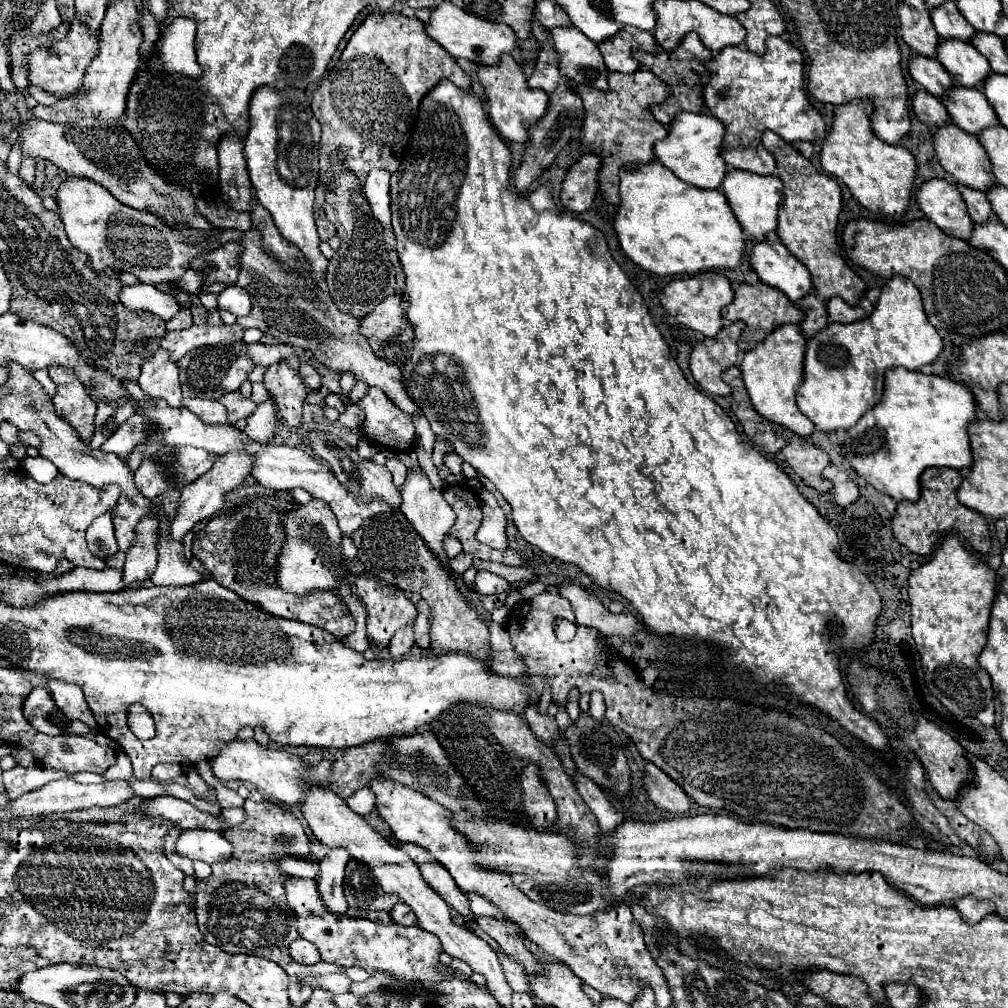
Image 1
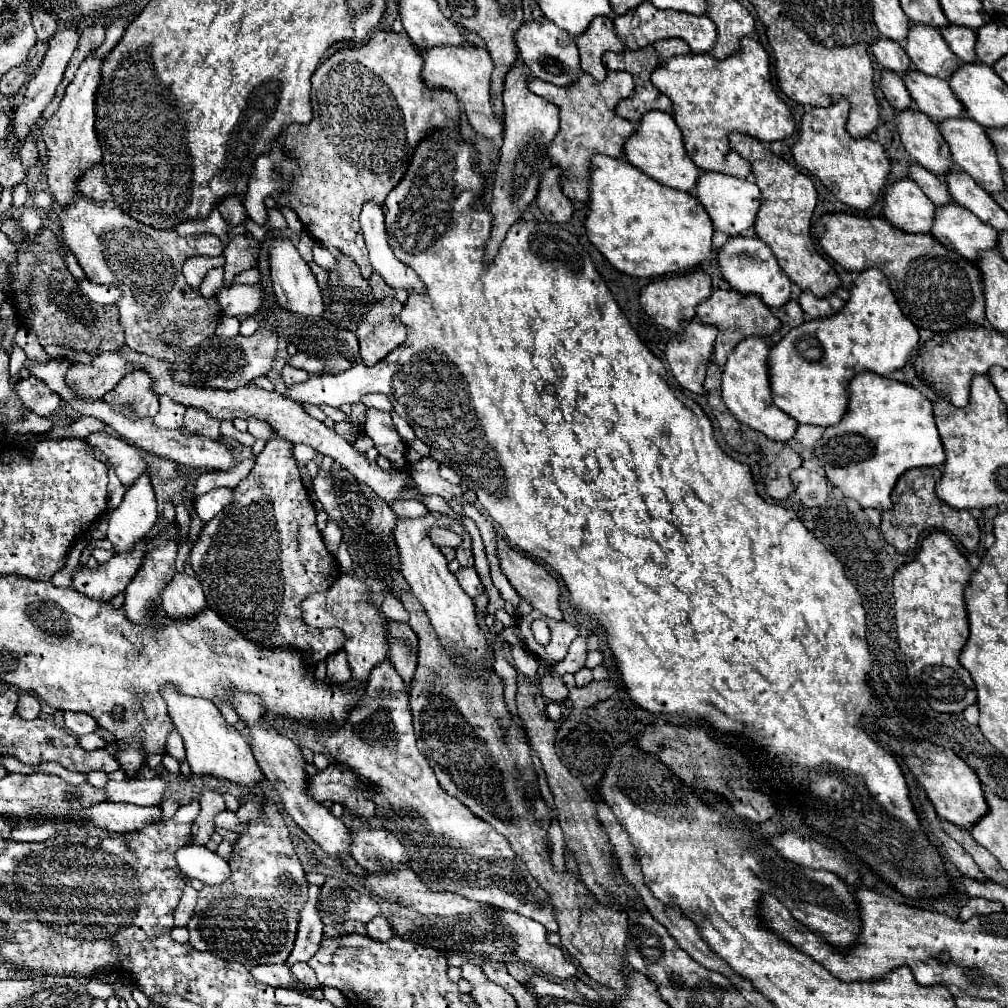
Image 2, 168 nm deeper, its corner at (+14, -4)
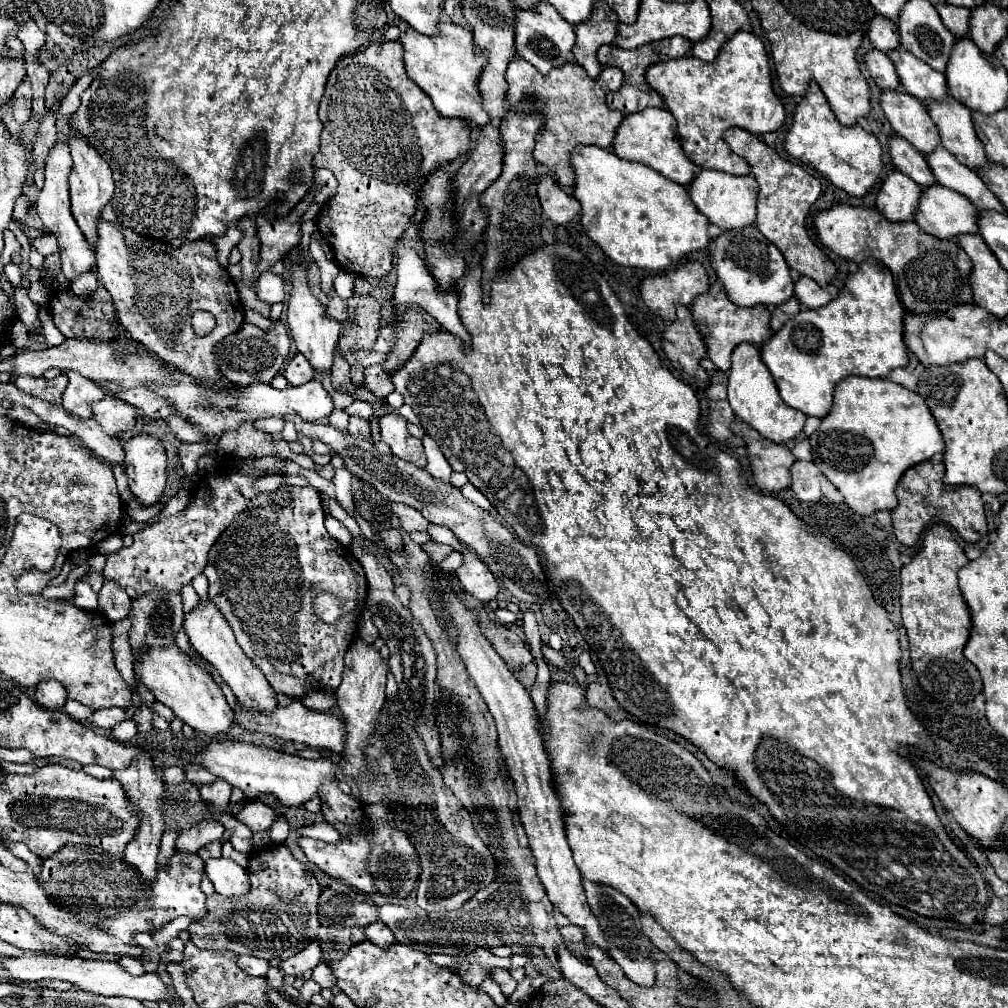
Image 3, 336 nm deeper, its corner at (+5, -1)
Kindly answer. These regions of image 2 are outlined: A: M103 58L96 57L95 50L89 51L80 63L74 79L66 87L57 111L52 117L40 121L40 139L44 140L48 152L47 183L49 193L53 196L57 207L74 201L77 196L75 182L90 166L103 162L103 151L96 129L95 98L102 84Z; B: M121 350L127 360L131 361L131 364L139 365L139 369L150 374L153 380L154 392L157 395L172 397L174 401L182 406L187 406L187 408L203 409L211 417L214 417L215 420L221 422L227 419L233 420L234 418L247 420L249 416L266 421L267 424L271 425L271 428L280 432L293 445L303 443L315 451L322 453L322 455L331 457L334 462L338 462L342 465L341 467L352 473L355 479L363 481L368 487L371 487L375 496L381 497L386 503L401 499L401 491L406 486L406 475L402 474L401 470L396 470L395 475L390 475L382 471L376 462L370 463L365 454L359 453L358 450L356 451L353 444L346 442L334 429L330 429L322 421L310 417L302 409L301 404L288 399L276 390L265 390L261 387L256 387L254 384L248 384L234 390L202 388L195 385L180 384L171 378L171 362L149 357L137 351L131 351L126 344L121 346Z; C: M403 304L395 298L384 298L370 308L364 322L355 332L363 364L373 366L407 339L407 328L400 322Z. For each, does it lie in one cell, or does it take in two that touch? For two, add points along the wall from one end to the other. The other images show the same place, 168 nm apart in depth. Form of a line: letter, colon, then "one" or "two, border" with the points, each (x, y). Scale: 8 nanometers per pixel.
A: one
B: one
C: one

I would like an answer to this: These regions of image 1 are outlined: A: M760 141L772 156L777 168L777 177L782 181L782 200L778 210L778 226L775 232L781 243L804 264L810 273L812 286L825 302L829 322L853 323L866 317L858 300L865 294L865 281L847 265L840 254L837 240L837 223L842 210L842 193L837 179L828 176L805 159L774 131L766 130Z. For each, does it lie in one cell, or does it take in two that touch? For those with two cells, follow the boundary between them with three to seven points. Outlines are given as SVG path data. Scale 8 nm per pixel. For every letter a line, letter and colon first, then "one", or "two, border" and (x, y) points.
A: two, border (826, 302), (831, 296), (837, 295), (850, 304), (857, 306)

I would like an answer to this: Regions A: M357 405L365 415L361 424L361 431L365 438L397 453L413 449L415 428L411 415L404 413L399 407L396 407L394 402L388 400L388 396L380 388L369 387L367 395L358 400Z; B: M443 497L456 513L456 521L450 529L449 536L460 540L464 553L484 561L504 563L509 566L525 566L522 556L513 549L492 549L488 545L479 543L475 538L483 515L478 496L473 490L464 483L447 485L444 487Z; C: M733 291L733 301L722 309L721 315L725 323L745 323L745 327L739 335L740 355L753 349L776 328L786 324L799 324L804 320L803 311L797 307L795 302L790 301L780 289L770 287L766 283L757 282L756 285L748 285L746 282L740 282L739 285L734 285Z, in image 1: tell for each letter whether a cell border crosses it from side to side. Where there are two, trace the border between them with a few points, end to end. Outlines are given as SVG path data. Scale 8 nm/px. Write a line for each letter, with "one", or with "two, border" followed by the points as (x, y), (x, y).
A: one
B: one
C: one

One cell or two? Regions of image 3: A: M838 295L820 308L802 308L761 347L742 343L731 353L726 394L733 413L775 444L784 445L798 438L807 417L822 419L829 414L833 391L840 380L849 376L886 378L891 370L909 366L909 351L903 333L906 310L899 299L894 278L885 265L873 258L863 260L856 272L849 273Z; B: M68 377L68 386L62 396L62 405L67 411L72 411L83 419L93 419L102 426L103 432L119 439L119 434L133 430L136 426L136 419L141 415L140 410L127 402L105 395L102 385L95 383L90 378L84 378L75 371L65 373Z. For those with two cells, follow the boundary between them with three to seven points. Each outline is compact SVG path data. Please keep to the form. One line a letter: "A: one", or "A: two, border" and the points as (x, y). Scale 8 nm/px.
A: two, border (760, 347), (760, 359), (774, 380), (775, 387), (779, 391), (782, 401), (808, 416)
B: two, border (106, 395), (90, 407), (92, 418)

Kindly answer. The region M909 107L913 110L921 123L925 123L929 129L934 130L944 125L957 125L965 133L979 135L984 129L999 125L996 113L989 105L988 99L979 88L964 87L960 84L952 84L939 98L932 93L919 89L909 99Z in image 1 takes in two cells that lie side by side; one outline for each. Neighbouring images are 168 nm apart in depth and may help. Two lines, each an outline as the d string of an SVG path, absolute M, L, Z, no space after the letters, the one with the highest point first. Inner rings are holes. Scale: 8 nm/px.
M952 84L943 95L939 97L941 104L948 110L949 120L951 124L957 125L965 133L970 135L979 135L984 129L999 125L996 113L993 112L992 106L989 105L988 99L979 88L964 87L960 84Z
M917 90L909 99L909 107L919 121L925 123L931 130L951 124L948 110L944 108L944 104L941 104L938 97L926 90Z

